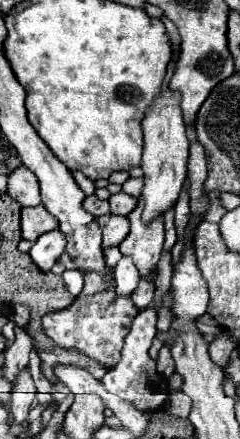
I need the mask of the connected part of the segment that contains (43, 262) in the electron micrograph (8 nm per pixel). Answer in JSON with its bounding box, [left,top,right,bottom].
[30,230,64,272]

